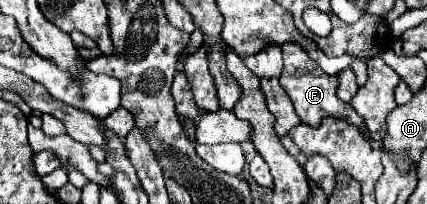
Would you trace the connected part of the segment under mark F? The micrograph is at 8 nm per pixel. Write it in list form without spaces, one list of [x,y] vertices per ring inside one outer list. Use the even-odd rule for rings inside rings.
[[[285,42],[283,46],[283,74],[281,74],[281,86],[287,92],[287,96],[293,102],[293,108],[297,112],[297,116],[301,118],[301,122],[309,124],[309,126],[319,126],[321,120],[325,116],[335,116],[335,118],[349,118],[351,114],[355,114],[355,110],[337,98],[337,86],[339,86],[339,78],[337,76],[329,76],[325,74],[315,60],[311,60],[307,56],[307,52],[293,42]]]

